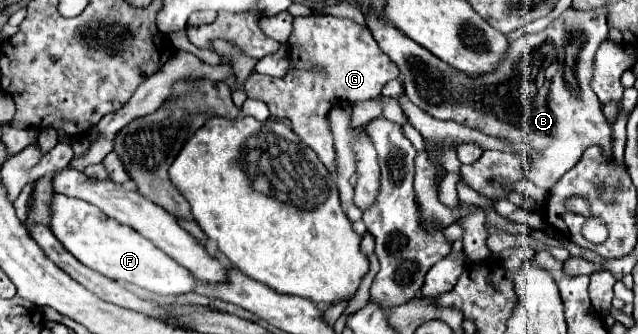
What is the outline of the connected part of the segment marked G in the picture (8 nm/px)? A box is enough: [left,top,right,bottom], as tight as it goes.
[242,18,400,176]

